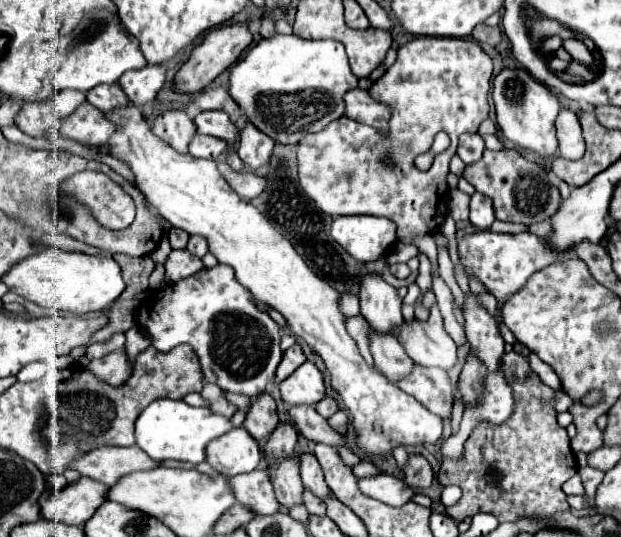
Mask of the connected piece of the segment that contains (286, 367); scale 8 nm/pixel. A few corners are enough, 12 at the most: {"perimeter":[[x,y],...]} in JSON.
{"perimeter":[[298,344],[288,348],[276,368],[274,380],[286,380],[306,356]]}

